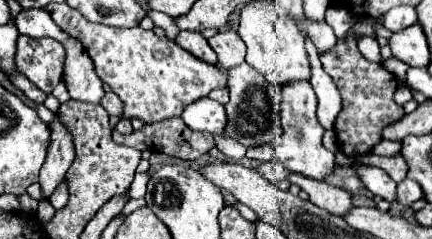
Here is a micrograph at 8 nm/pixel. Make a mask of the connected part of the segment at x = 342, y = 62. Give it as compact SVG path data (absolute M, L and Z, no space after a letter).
M372 19L354 23L352 29L346 33L346 37L338 39L338 43L330 51L320 55L324 71L334 79L334 83L342 95L342 111L336 117L334 133L338 137L338 149L350 157L370 153L370 149L380 141L380 131L388 123L394 123L396 119L402 119L402 115L404 115L404 109L400 105L396 105L392 99L394 91L398 87L396 77L383 65L367 61L356 45L358 37L374 35L372 23L374 23Z

